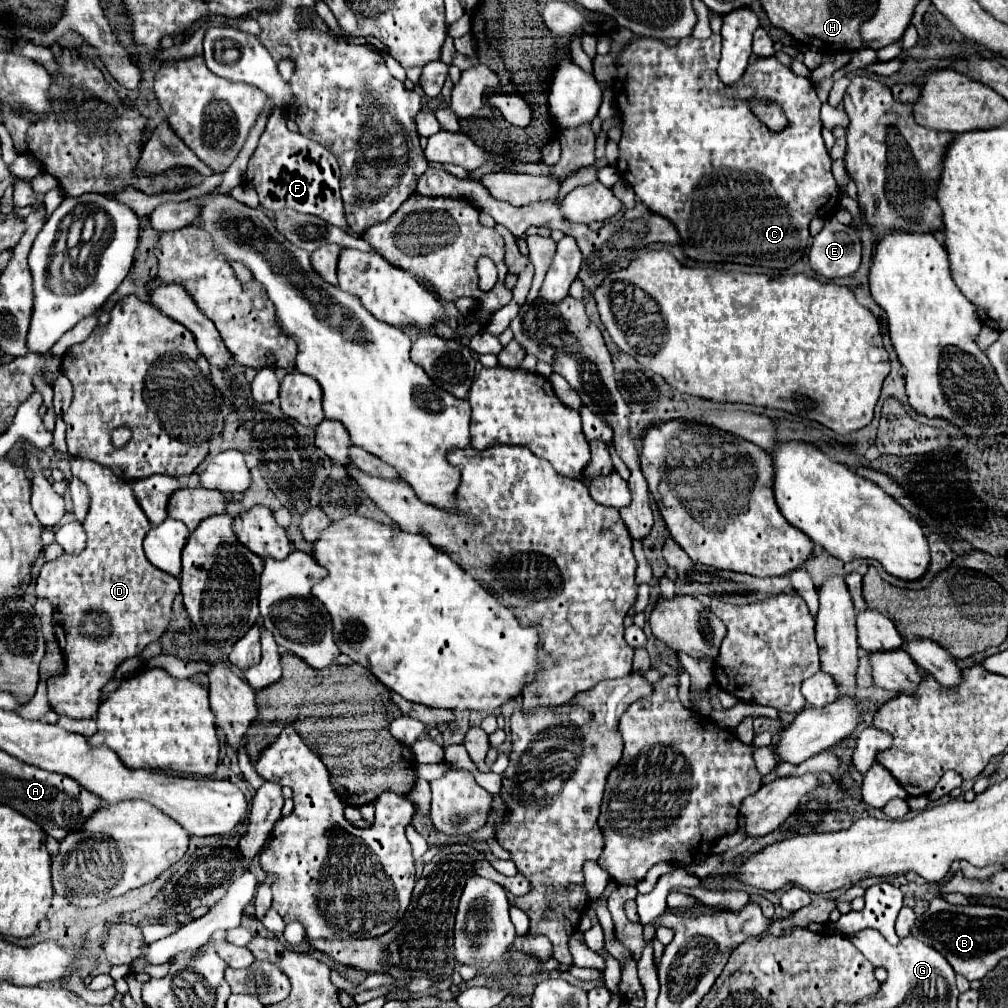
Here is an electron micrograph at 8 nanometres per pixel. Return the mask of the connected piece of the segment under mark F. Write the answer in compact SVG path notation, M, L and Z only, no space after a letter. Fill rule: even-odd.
M277 109L269 117L267 129L263 131L257 149L255 149L253 157L249 159L249 169L247 169L245 181L247 181L247 187L257 191L259 201L265 209L271 209L271 211L297 209L301 213L317 215L317 217L341 227L343 231L349 231L349 227L345 227L345 217L343 217L343 201L341 201L341 193L339 193L339 165L337 165L335 157L329 153L329 149L321 147L319 143L311 141L309 137L303 137L301 133L289 131L287 117L283 115L281 109Z

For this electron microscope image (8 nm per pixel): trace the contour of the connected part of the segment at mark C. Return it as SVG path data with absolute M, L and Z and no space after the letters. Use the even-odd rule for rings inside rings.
M711 35L709 39L701 41L695 37L685 37L679 41L677 47L667 47L663 41L657 39L633 39L631 45L621 51L619 59L617 59L617 81L615 81L615 97L617 97L617 107L621 111L623 117L623 137L619 141L619 161L617 161L617 169L619 175L625 183L629 183L635 191L635 195L657 215L669 219L679 237L681 237L681 247L685 251L685 255L693 261L707 261L707 263L741 263L741 265L759 265L759 267L767 267L767 269L787 269L793 263L797 263L805 249L811 245L811 235L809 235L809 223L813 217L823 217L823 213L827 213L831 199L839 195L837 183L831 175L831 157L829 151L823 143L821 137L821 119L819 119L819 109L821 109L821 101L817 97L815 85L805 79L805 77L797 77L795 73L791 73L779 59L769 57L769 59L759 59L757 63L749 65L745 69L743 75L743 95L741 85L723 85L717 77L717 63L719 63L719 51L721 51L721 37L719 35ZM749 95L757 95L759 99L767 99L767 101L777 101L783 111L787 113L789 125L787 129L773 133L769 131L749 109L747 97Z

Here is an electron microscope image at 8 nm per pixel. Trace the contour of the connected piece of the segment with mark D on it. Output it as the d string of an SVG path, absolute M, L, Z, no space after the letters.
M73 459L71 471L89 489L91 503L83 521L85 533L89 537L87 547L77 555L63 553L55 561L45 563L37 579L37 597L47 599L53 607L53 631L65 659L65 675L47 681L49 705L57 715L67 715L71 719L93 719L103 687L113 679L117 667L125 659L139 655L149 643L157 641L167 631L173 599L179 591L179 581L153 567L143 553L143 539L151 529L151 523L141 511L131 483L121 481L111 469L89 459Z

